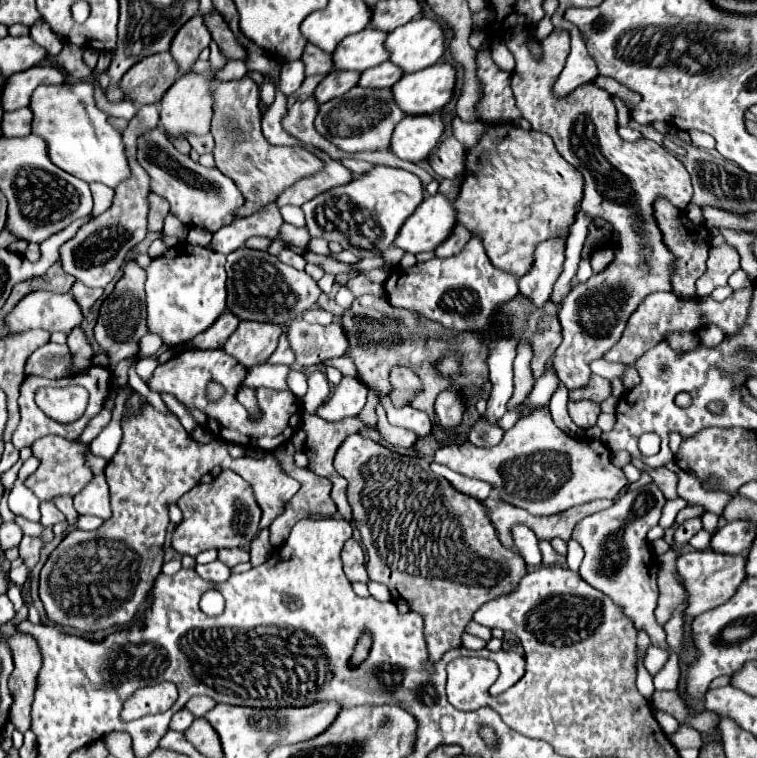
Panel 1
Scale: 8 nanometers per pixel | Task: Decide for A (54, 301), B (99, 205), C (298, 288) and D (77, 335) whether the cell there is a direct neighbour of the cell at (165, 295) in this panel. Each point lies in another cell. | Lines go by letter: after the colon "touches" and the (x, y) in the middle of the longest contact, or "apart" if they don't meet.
A: apart
B: apart
C: touches (225, 282)
D: apart

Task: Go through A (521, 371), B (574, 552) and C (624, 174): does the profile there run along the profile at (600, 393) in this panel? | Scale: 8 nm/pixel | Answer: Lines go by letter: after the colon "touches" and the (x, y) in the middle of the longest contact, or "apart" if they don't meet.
A: apart
B: apart
C: touches (582, 385)

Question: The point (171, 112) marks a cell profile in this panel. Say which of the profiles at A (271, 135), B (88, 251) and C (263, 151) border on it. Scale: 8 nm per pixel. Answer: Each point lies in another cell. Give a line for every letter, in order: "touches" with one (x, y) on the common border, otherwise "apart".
A: apart
B: touches (158, 114)
C: touches (212, 104)

